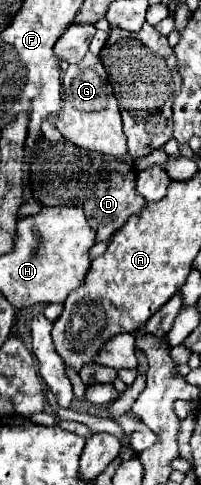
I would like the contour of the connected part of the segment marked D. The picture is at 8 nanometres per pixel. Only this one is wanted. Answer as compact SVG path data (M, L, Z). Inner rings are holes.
M40 139L38 151L30 157L28 163L32 197L44 207L82 207L90 227L96 231L96 241L108 241L118 231L118 227L126 223L128 217L138 215L138 211L142 211L142 207L146 205L146 201L138 193L134 193L136 171L132 169L132 165L114 161L120 159L74 147L68 141L48 143L46 139Z

